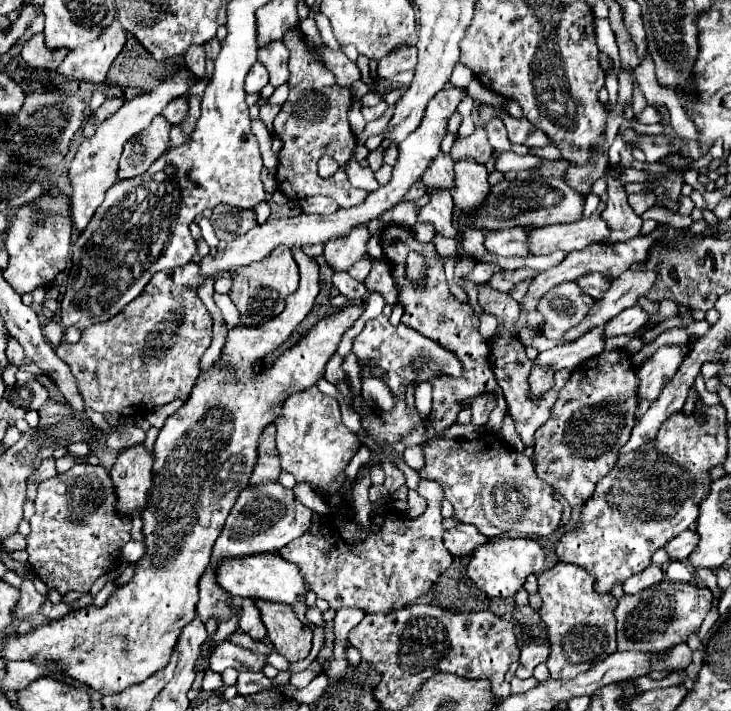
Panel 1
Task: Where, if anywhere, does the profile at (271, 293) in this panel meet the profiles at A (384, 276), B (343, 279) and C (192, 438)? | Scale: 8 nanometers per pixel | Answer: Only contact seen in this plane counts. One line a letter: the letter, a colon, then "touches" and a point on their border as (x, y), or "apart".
A: apart
B: apart
C: touches (285, 298)

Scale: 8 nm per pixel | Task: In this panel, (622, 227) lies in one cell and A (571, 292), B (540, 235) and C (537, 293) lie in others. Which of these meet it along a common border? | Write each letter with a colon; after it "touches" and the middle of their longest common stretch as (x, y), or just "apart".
A: apart
B: touches (607, 227)
C: touches (618, 242)

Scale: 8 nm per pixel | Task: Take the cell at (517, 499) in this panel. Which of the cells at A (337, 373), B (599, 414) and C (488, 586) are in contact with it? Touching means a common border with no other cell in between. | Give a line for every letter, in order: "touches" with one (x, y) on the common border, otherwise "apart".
A: apart
B: touches (541, 478)
C: touches (514, 538)

